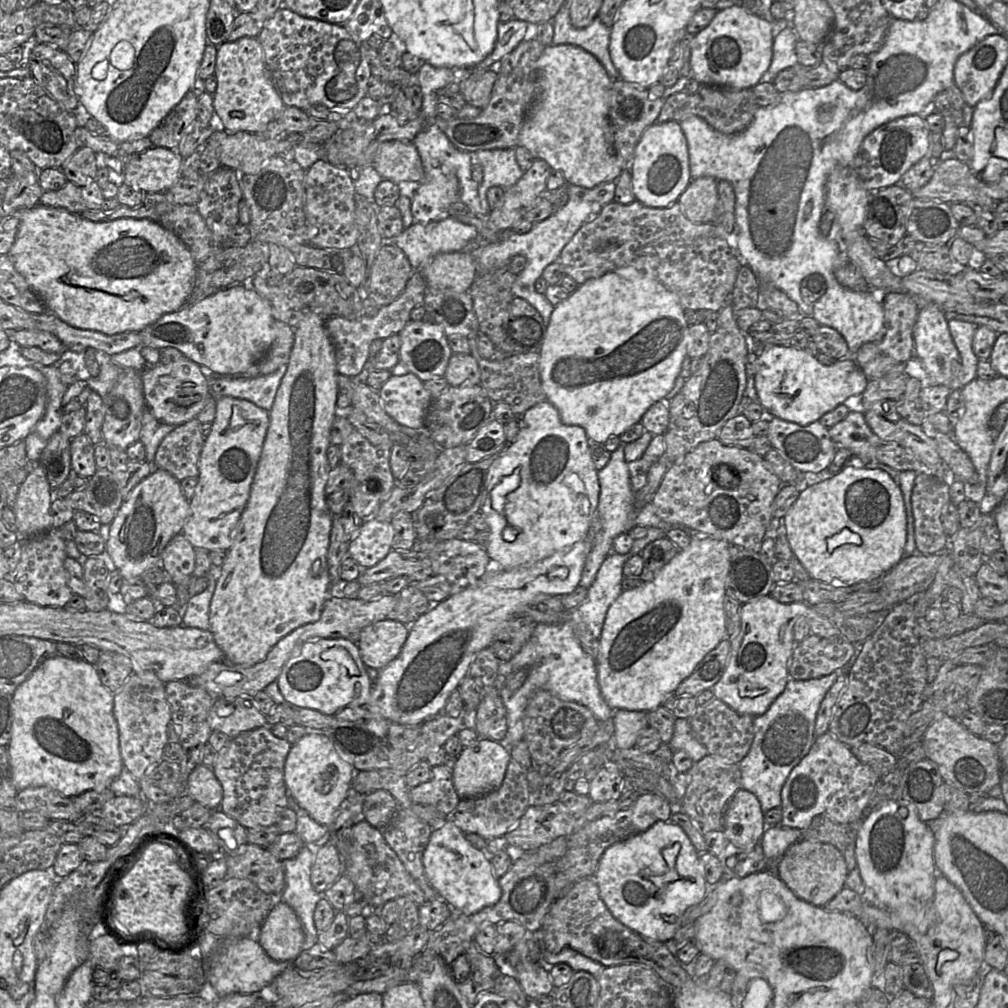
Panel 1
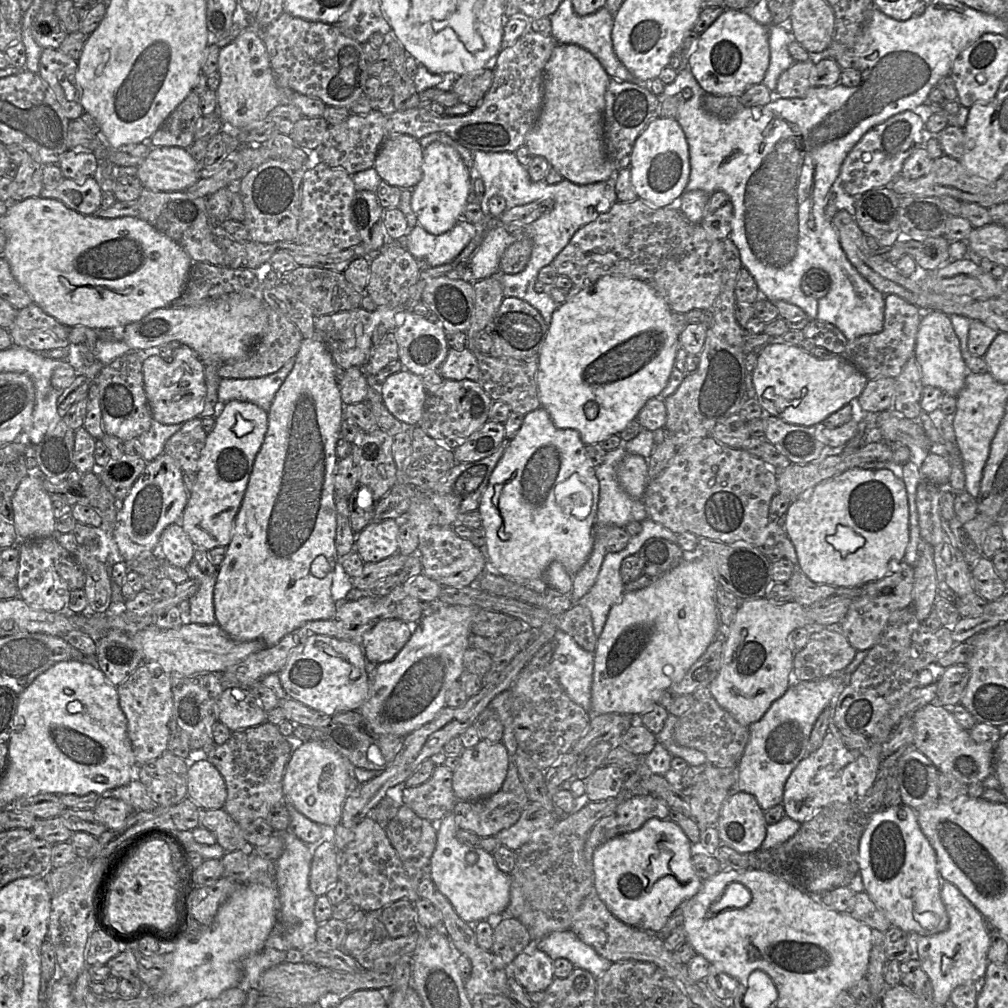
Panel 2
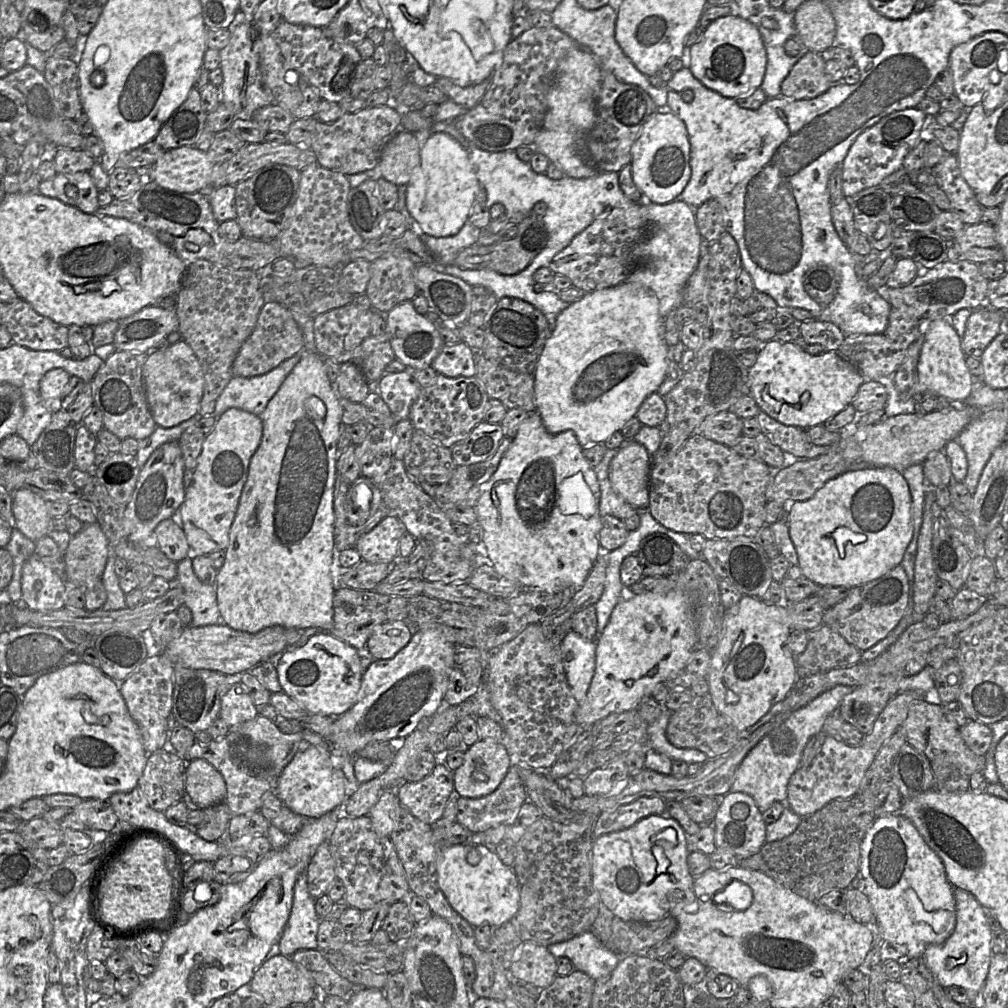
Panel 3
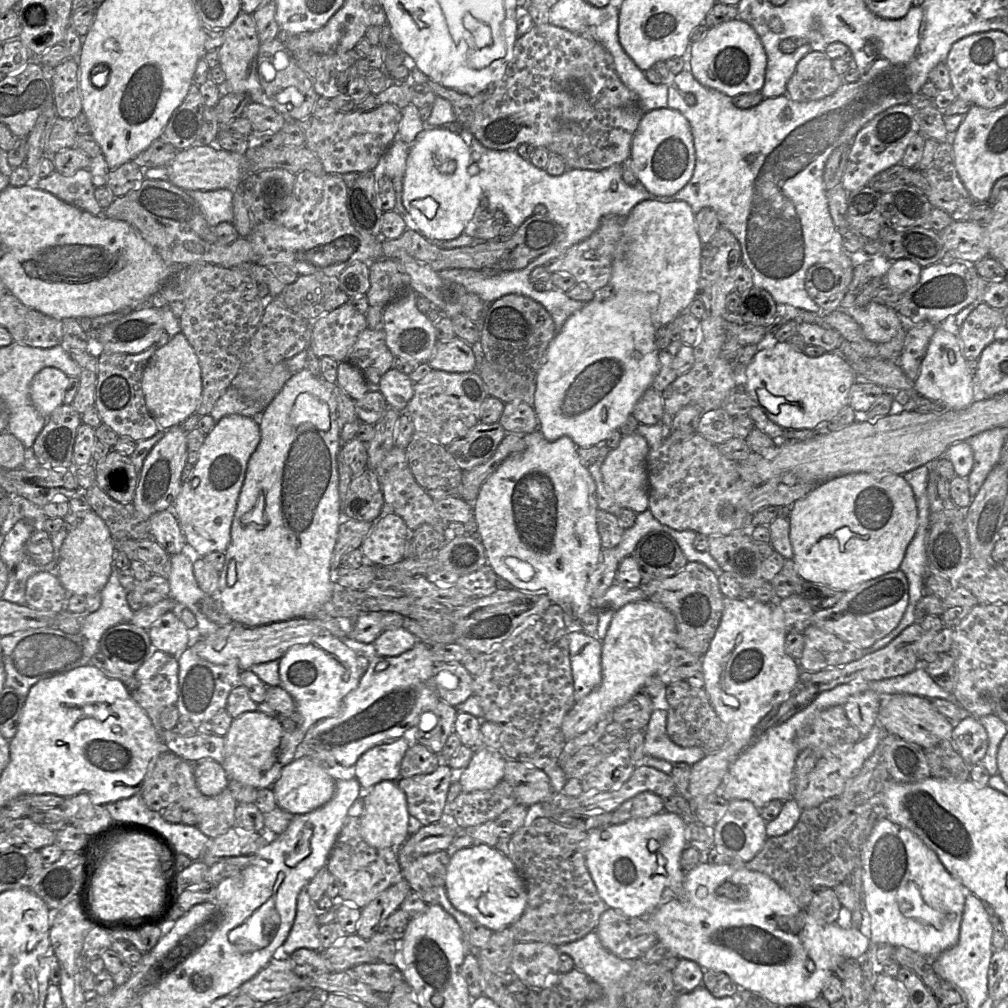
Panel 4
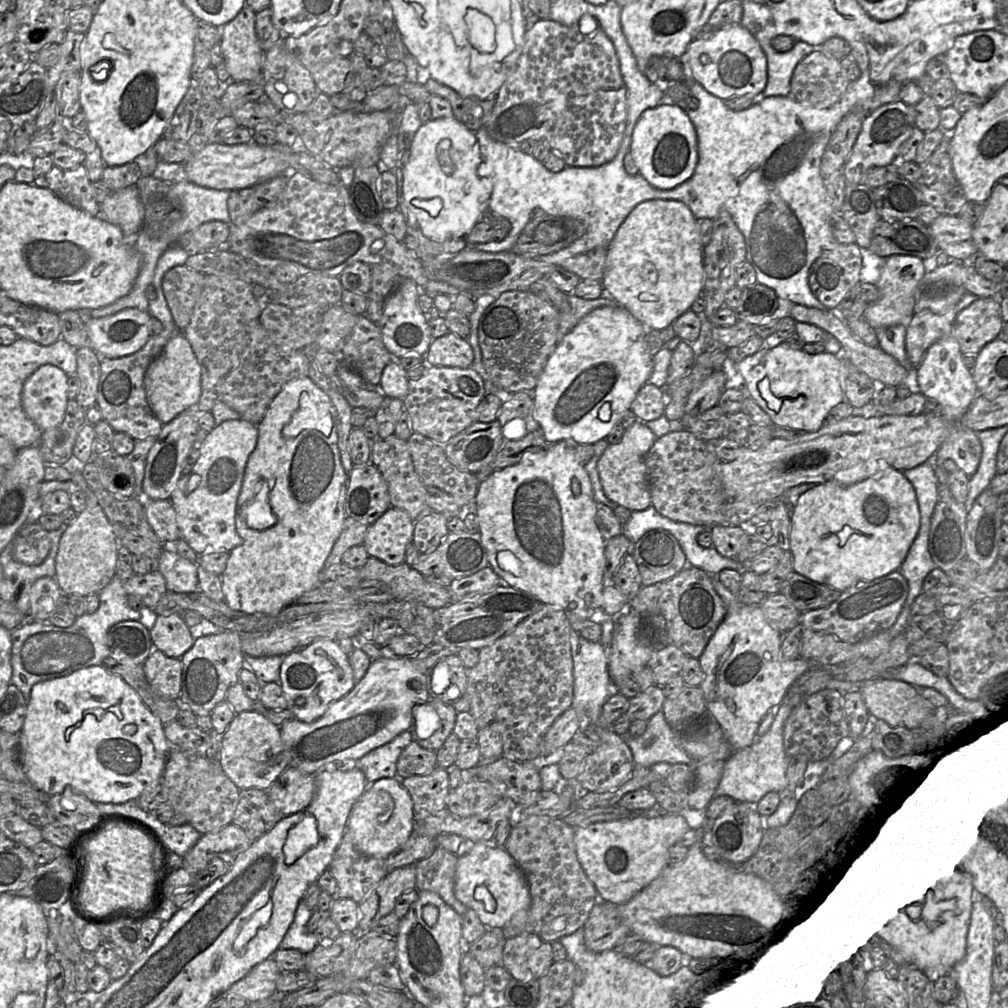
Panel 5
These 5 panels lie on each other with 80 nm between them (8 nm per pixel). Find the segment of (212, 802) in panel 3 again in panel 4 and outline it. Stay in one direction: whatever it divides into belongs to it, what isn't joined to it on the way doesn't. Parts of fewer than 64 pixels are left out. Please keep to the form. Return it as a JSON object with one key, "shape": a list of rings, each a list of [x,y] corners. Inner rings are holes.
{"shape":[[[201,759],[194,763],[194,777],[198,789],[206,796],[218,795],[228,788],[228,775],[213,759]]]}

